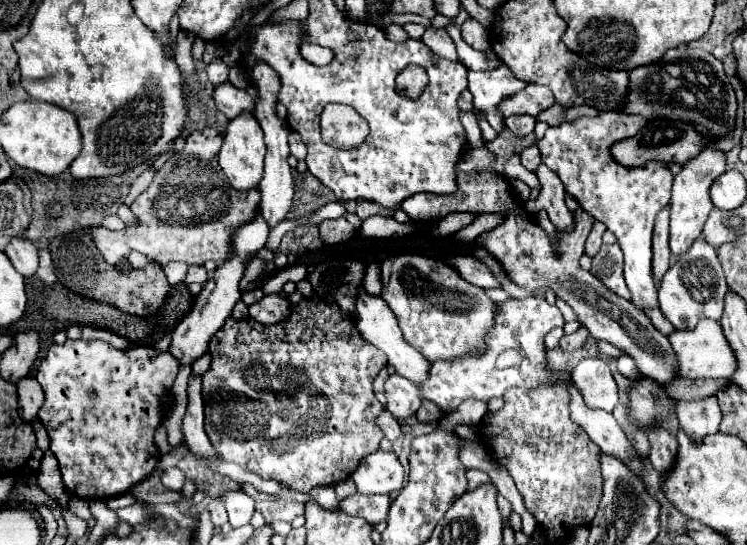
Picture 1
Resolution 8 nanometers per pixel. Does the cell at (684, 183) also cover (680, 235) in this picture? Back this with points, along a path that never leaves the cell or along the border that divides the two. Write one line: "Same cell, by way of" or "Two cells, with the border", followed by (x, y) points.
Same cell, by way of (689, 209)

